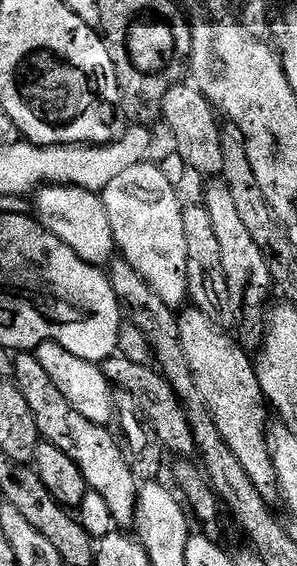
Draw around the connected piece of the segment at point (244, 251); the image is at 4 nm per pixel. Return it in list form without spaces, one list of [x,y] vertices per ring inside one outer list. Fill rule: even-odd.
[[[212,182],[204,192],[202,207],[210,214],[210,223],[214,225],[214,234],[218,237],[218,247],[222,253],[222,270],[226,274],[226,286],[233,298],[244,296],[244,301],[239,301],[238,308],[242,313],[242,320],[248,324],[256,324],[265,319],[266,307],[264,303],[268,295],[273,295],[270,270],[266,266],[266,258],[262,258],[262,250],[254,243],[254,238],[246,231],[246,226],[238,215],[234,206],[234,198],[223,182]]]

